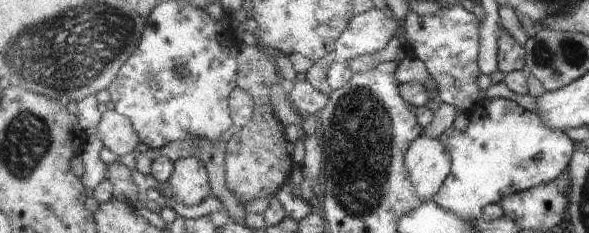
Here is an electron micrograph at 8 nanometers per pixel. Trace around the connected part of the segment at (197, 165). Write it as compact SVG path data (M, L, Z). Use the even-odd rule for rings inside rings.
M179 158L173 162L174 172L167 180L173 199L186 205L200 204L211 195L206 167L198 158Z

